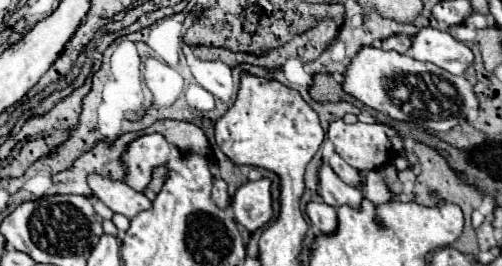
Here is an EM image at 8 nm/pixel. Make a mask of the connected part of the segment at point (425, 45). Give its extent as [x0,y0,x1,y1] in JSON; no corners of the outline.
[408,27,472,75]

